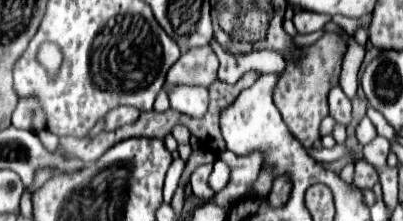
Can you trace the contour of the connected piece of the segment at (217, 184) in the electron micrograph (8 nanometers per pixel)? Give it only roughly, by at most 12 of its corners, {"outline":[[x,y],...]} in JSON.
{"outline":[[222,161],[214,163],[208,185],[215,192],[226,186],[230,169]]}

